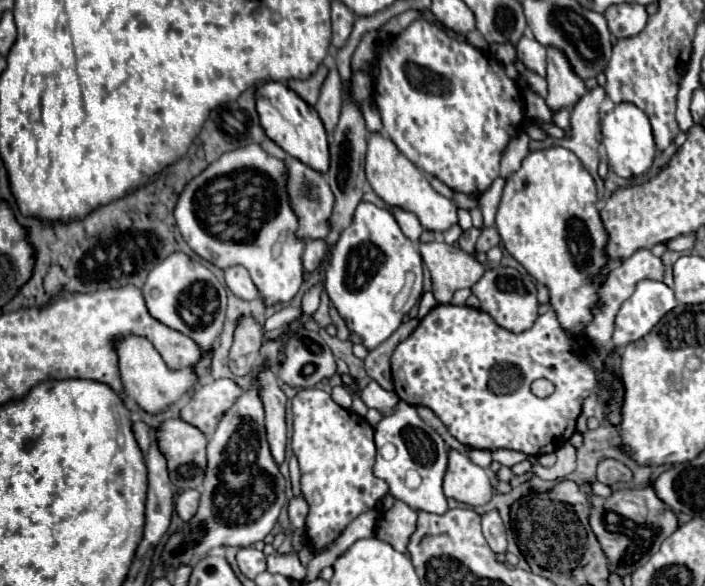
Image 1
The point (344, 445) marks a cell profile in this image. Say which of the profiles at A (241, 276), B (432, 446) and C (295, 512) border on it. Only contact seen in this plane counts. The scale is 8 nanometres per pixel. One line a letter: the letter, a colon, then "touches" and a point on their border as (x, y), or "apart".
A: apart
B: touches (377, 476)
C: touches (308, 512)

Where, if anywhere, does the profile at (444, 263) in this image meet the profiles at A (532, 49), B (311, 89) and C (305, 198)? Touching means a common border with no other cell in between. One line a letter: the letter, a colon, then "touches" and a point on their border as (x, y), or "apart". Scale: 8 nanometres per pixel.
A: apart
B: apart
C: apart

